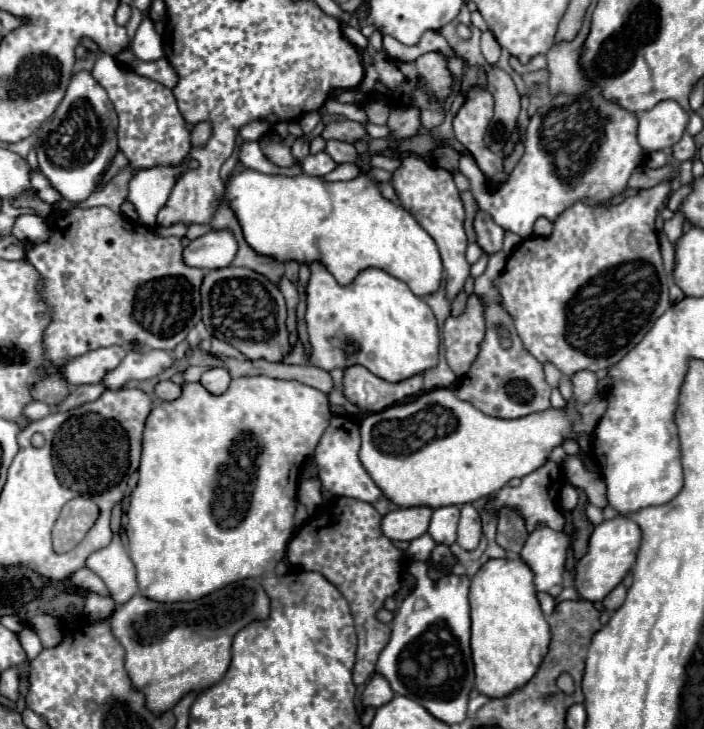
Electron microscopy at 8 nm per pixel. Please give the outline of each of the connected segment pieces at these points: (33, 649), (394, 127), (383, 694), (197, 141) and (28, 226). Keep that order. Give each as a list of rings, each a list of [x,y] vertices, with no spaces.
[[[23,626],[23,630],[17,636],[19,636],[19,642],[23,644],[29,660],[33,660],[41,652],[41,640],[39,640],[39,636],[35,634],[35,630],[31,626]]]
[[[393,108],[387,120],[387,128],[391,130],[389,140],[409,138],[419,130],[419,110],[417,108]]]
[[[375,674],[371,678],[371,682],[365,686],[365,692],[361,696],[361,702],[363,702],[365,708],[369,708],[369,706],[371,708],[379,708],[379,706],[387,704],[391,698],[393,698],[393,690],[391,690],[389,682],[383,676]]]
[[[199,122],[193,126],[191,130],[191,144],[193,148],[199,148],[199,146],[205,146],[207,140],[211,136],[211,126],[207,122]]]
[[[21,214],[15,220],[11,234],[17,240],[25,240],[25,242],[47,240],[47,222],[43,218],[39,218],[37,214]]]

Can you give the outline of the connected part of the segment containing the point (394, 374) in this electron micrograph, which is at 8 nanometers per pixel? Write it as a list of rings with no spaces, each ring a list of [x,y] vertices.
[[[313,262],[311,276],[307,282],[305,324],[307,324],[307,338],[311,344],[309,354],[311,364],[327,372],[335,368],[347,370],[347,366],[361,364],[387,382],[401,382],[409,376],[423,374],[425,370],[437,364],[439,330],[431,308],[421,298],[417,298],[405,282],[393,278],[391,274],[379,268],[361,270],[351,284],[341,286],[321,262]]]

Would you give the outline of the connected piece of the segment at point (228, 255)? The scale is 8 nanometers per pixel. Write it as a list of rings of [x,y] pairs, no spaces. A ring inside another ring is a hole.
[[[217,230],[193,240],[183,250],[183,258],[189,266],[203,268],[203,270],[217,270],[229,266],[237,256],[237,250],[239,246],[233,232]]]

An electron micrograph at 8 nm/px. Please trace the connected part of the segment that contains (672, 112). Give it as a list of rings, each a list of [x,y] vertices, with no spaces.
[[[663,100],[647,112],[639,114],[639,144],[647,152],[667,150],[685,132],[687,112],[673,100]]]

